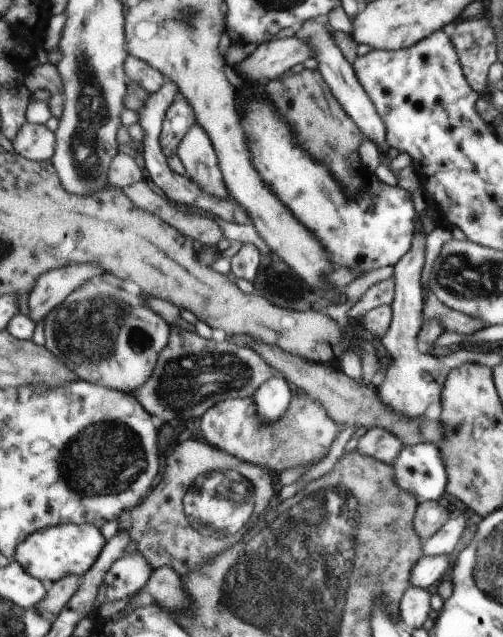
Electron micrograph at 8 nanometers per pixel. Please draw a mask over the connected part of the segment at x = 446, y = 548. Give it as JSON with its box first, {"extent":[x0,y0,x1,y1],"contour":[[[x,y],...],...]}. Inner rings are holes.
{"extent":[422,516,466,556],"contour":[[[462,516],[449,519],[432,537],[422,541],[423,556],[448,555],[458,544],[466,522]]]}

